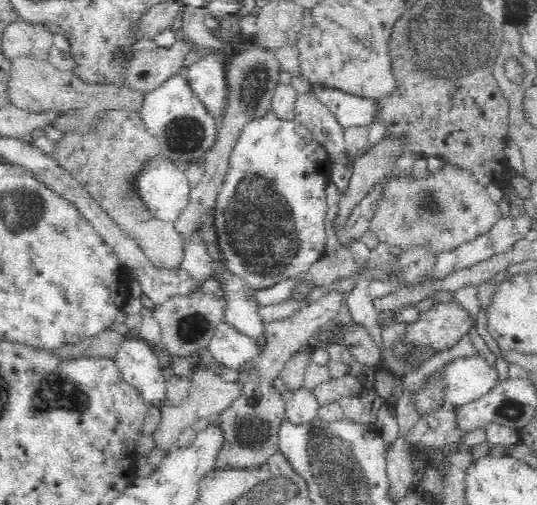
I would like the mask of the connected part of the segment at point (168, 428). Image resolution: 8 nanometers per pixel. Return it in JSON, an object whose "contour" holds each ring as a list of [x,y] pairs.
{"contour":[[[203,367],[194,368],[189,374],[190,388],[188,396],[178,397],[176,404],[163,403],[159,409],[161,419],[153,431],[152,438],[156,450],[164,452],[172,451],[177,447],[180,434],[188,427],[201,421],[210,421],[218,411],[226,408],[226,405],[238,396],[238,387],[236,382],[224,382],[221,378],[209,375]]]}

